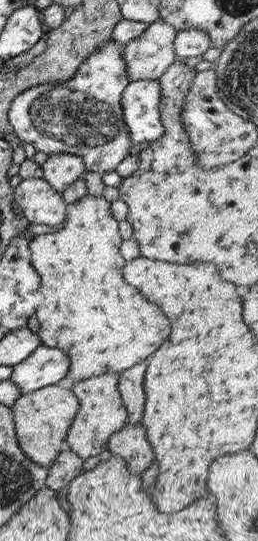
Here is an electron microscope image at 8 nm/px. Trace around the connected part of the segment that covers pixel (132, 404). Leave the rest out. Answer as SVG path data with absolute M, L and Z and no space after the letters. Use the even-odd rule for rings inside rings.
M138 363L130 369L119 372L117 390L127 411L128 424L140 423L142 417L142 403L144 403L144 393L142 393L142 375L144 375L146 363Z

